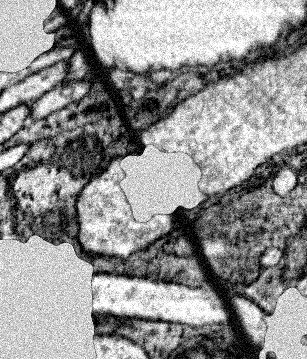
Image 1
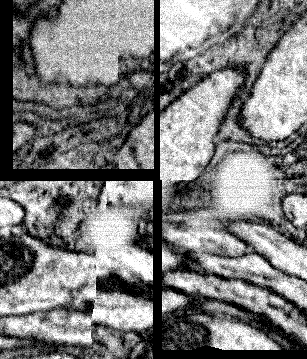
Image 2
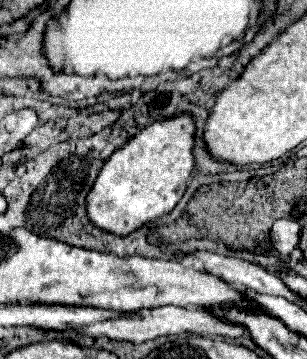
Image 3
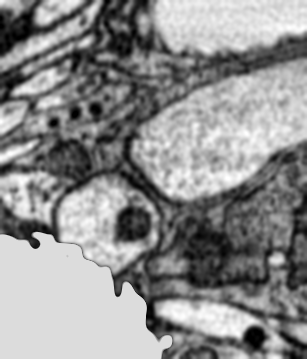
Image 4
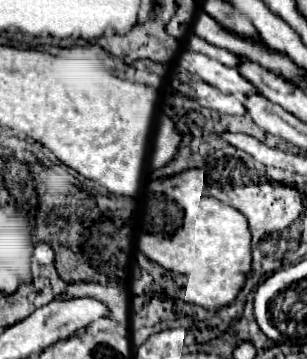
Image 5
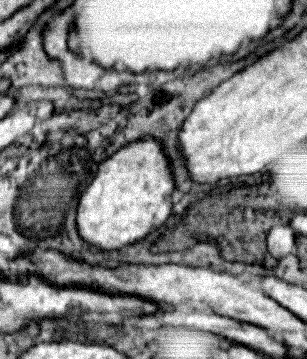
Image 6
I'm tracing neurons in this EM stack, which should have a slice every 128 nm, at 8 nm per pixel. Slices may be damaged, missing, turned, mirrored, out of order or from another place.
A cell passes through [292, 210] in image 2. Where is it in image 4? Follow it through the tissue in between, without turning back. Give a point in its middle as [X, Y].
[276, 259]

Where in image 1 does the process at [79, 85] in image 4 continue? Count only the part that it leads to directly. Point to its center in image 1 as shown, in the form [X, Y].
[55, 101]

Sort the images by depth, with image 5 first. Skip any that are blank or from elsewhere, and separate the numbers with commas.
5, 4, 1, 6, 3, 2

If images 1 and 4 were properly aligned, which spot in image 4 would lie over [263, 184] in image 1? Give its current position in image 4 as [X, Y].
[271, 180]

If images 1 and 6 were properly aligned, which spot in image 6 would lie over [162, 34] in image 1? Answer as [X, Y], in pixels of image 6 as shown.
[177, 26]

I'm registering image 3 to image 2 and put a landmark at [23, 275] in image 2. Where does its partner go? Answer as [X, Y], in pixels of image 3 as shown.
[24, 262]

